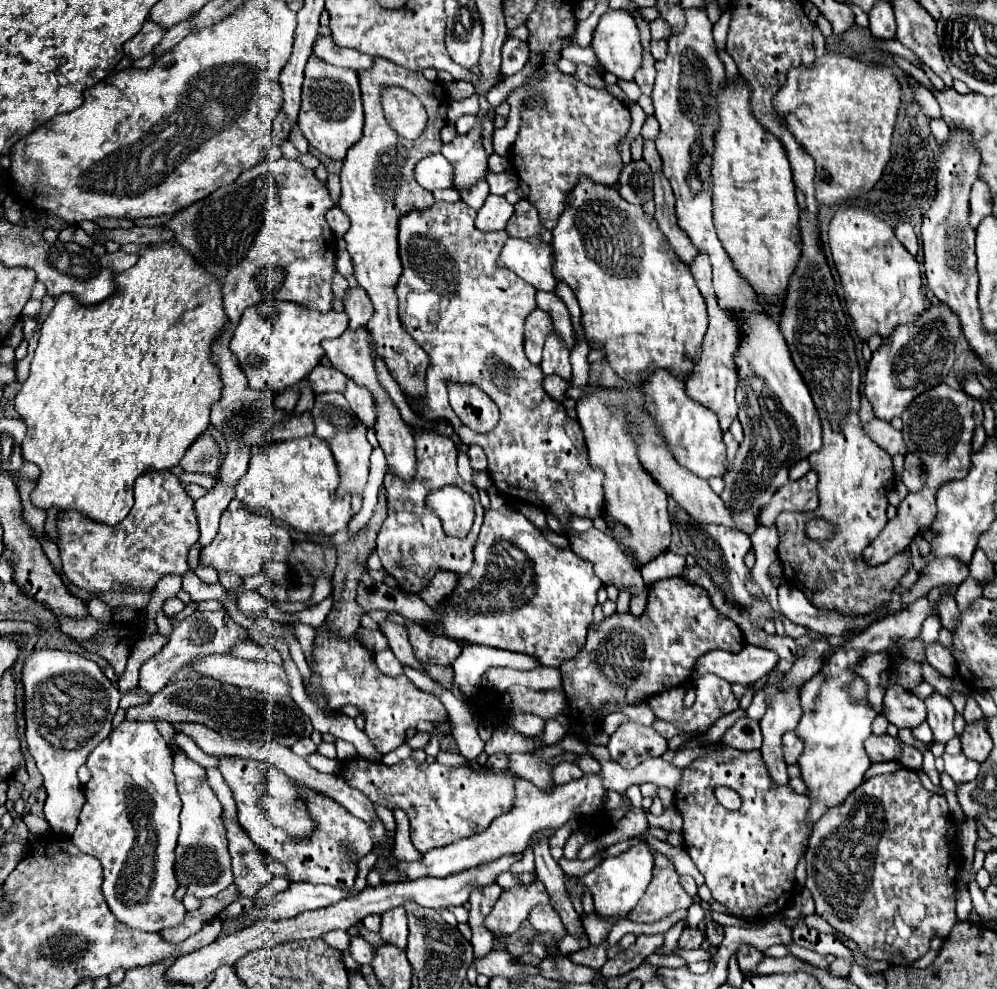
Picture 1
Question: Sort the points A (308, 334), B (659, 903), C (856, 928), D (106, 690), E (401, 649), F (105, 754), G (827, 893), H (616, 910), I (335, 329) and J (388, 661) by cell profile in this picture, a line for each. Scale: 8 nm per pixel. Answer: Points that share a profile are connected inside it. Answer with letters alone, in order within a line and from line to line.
A I
B
C G
D
E
F
H
J

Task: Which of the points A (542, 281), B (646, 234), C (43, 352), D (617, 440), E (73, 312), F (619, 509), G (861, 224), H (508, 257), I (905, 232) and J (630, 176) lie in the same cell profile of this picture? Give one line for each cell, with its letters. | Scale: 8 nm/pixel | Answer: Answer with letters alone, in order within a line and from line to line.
A H
B
C E
D F
G
I
J

